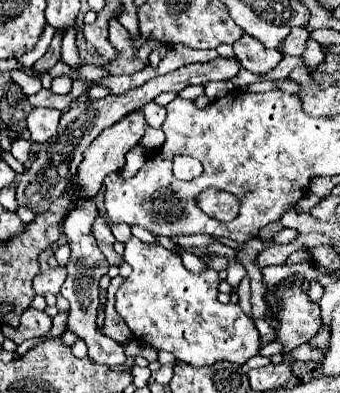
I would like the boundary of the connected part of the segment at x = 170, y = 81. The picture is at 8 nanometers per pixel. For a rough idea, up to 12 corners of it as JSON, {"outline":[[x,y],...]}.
{"outline":[[237,58],[189,64],[63,112],[21,174],[17,202],[43,212],[105,128],[161,92],[229,80]]}

